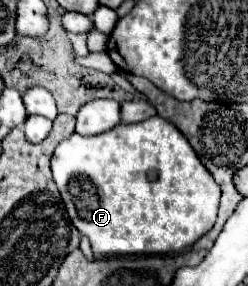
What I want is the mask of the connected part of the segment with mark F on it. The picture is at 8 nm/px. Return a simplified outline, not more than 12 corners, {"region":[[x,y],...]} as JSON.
{"region":[[161,116],[55,148],[97,258],[181,252],[219,184]]}

